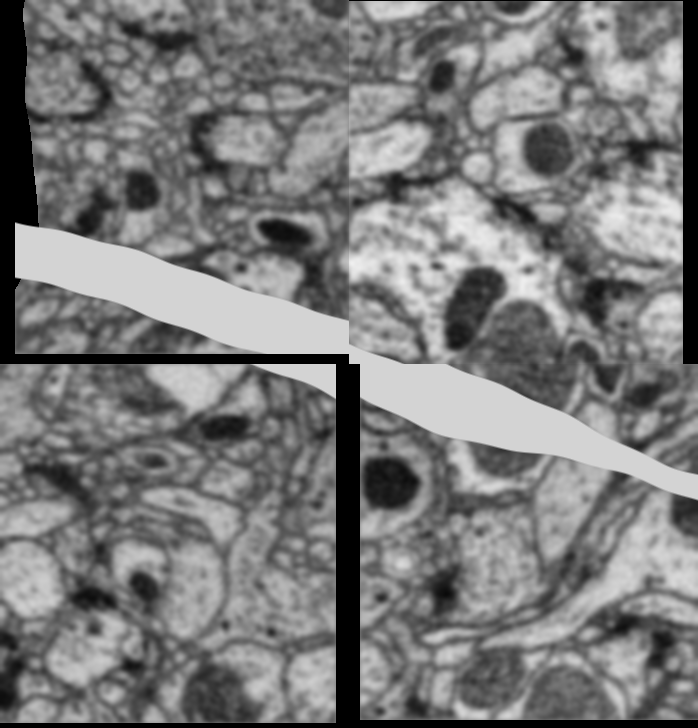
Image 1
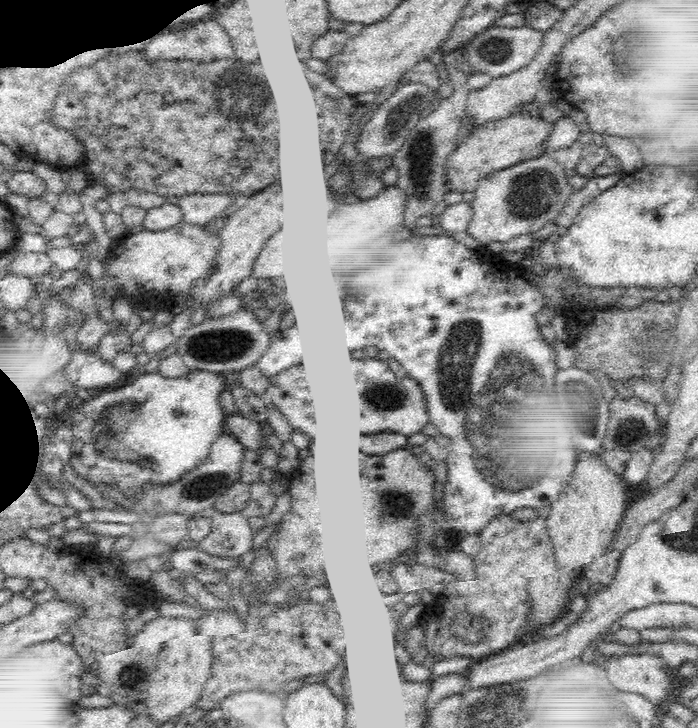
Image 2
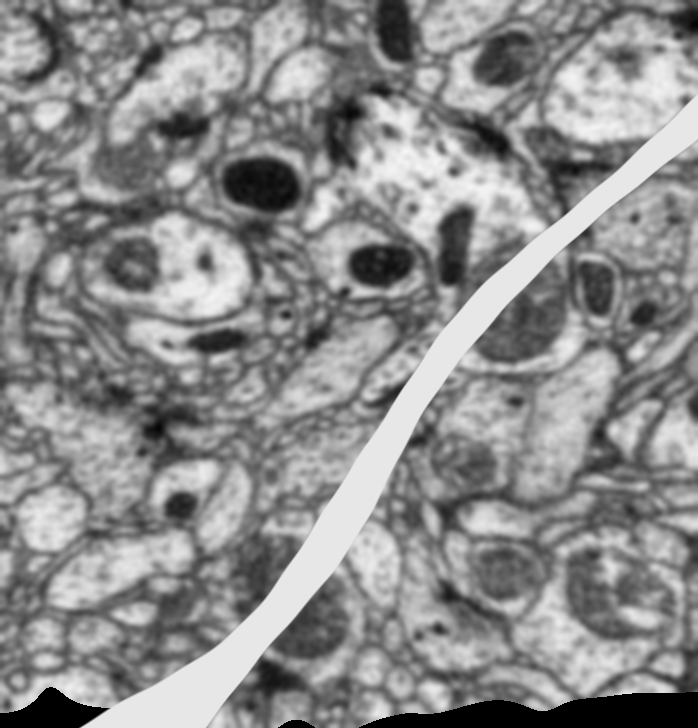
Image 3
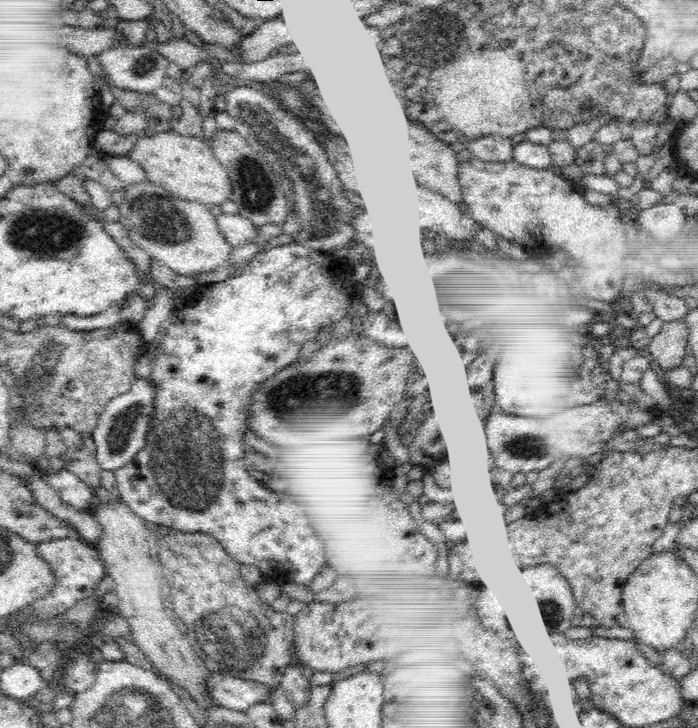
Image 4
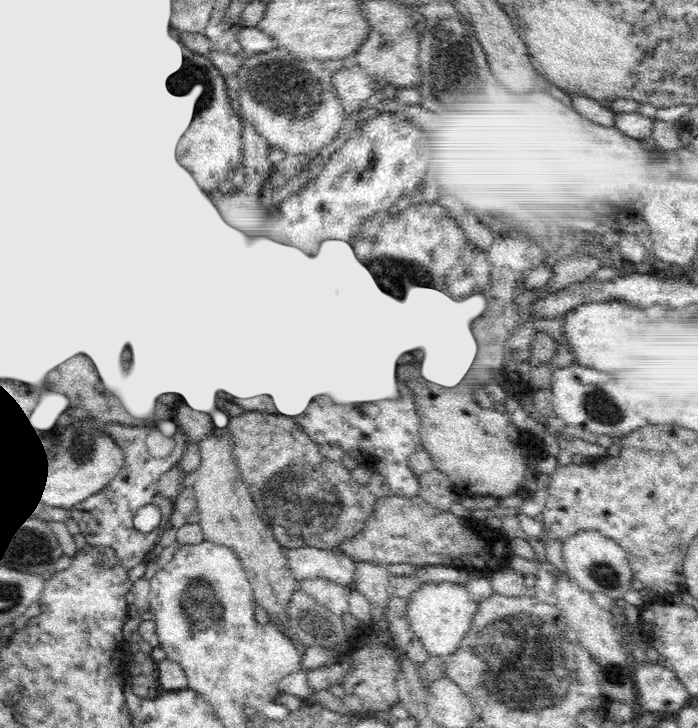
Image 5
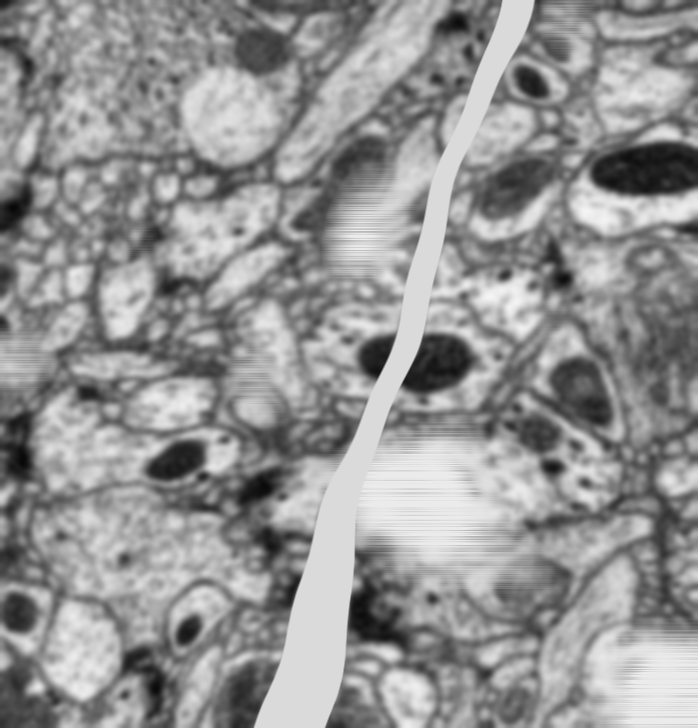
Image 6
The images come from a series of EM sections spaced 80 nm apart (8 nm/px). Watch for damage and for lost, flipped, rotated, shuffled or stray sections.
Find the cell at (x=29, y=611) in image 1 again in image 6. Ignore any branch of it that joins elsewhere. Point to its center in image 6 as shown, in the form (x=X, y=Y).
(x=86, y=655)

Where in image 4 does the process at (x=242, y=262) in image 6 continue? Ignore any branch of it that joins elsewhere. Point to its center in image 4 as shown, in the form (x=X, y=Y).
(x=425, y=209)

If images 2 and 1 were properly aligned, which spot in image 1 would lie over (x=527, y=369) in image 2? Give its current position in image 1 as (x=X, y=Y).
(x=537, y=327)

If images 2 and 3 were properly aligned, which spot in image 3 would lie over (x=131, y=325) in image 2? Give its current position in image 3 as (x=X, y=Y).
(x=155, y=147)

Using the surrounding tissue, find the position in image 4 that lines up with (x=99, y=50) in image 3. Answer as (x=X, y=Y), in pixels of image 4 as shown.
(x=623, y=157)

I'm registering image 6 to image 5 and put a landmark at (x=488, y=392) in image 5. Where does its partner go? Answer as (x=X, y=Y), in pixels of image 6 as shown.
(x=315, y=441)

